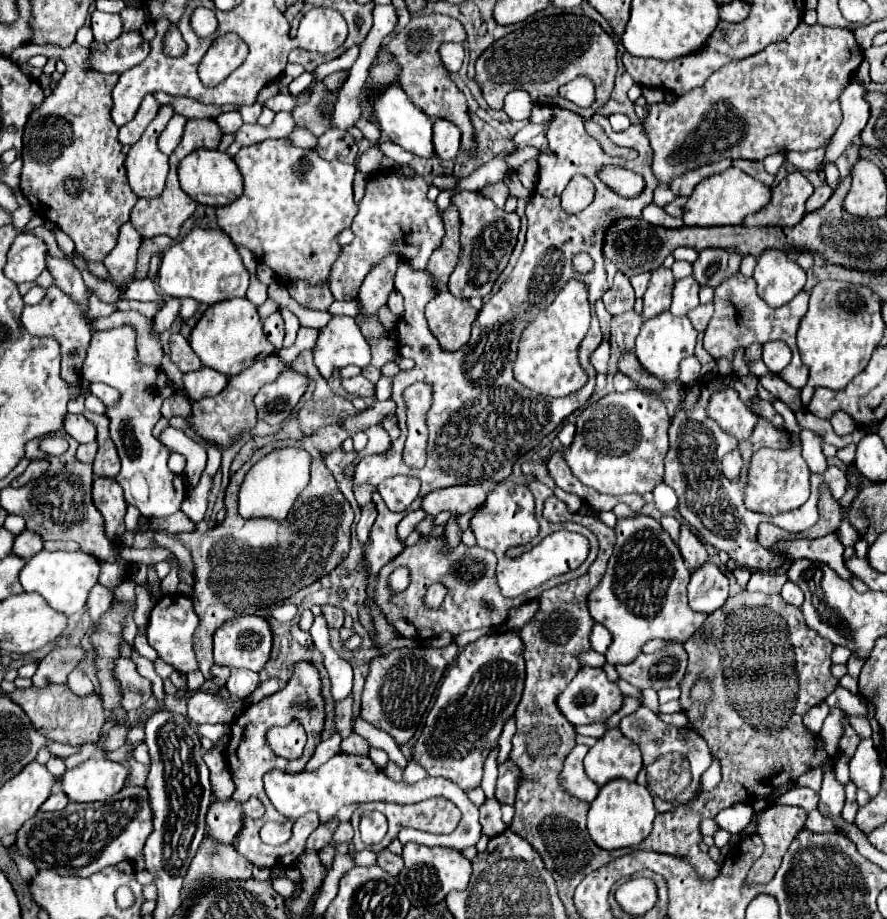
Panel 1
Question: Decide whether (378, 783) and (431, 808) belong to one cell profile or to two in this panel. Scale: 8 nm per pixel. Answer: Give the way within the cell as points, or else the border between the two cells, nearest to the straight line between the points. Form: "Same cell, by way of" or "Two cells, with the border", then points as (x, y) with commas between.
Two cells, with the border (377, 802), (414, 804), (425, 801), (426, 799), (429, 799), (433, 796), (438, 796), (450, 800), (459, 809)

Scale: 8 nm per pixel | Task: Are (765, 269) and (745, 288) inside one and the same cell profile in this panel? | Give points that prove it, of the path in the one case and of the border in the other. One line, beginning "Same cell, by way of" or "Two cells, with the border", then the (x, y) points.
Two cells, with the border (753, 276), (756, 282), (757, 294), (772, 309), (787, 305), (800, 291), (804, 290)

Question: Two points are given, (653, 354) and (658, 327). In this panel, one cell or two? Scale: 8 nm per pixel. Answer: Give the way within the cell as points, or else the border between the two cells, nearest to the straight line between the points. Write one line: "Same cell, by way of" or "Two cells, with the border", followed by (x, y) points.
Same cell, by way of (656, 353)

